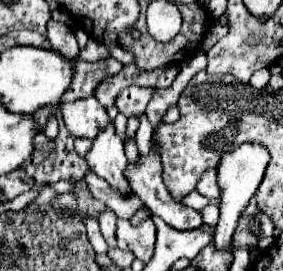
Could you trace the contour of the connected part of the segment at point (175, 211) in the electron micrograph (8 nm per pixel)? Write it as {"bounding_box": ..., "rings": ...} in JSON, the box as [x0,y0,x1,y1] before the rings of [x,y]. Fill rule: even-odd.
{"bounding_box":[127,152,201,230],"rings":[[[157,152],[141,156],[141,162],[129,164],[127,178],[133,192],[149,206],[149,210],[175,230],[193,230],[201,224],[201,212],[175,202],[161,180],[161,158]]]}

